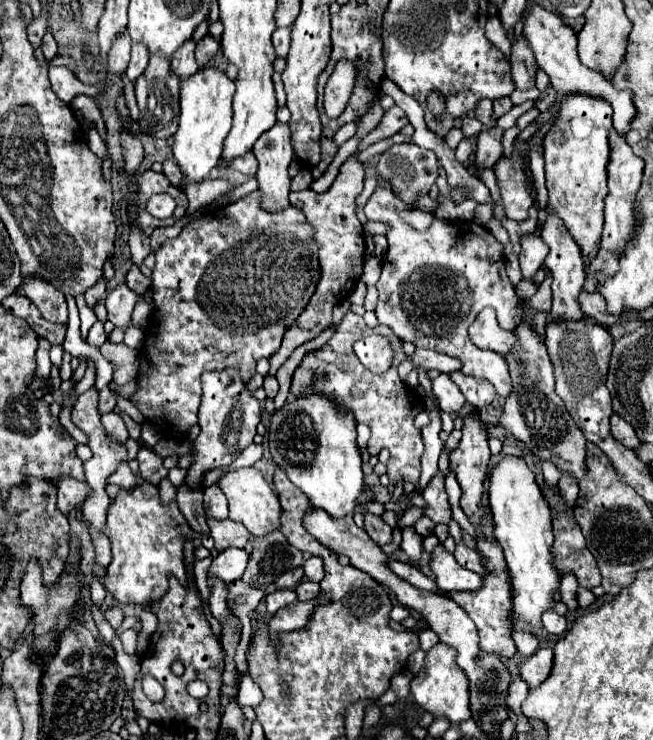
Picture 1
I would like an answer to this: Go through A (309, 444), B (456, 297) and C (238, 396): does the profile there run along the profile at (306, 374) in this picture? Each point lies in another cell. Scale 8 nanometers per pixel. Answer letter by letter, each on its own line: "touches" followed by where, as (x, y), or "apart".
A: touches (330, 400)
B: touches (392, 331)
C: apart

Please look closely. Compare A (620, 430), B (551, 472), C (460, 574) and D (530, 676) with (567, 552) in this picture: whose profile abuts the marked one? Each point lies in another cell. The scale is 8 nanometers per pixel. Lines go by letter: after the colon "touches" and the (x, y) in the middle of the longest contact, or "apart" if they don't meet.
A: apart
B: touches (549, 487)
C: apart
D: apart

